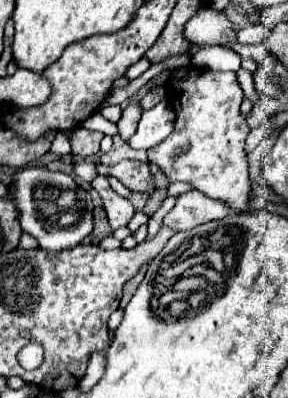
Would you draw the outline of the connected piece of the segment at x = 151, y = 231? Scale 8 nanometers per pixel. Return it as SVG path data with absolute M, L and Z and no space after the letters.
M172 196L172 198L166 198L166 200L162 202L162 206L152 214L152 218L148 220L148 236L146 236L146 240L152 240L154 234L160 232L160 228L162 228L162 218L172 210L174 202L176 202L174 196Z

